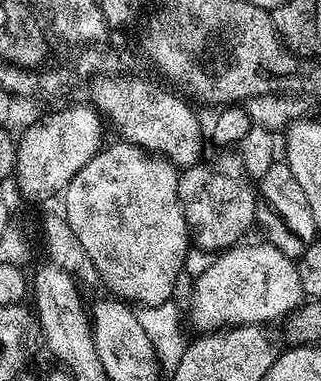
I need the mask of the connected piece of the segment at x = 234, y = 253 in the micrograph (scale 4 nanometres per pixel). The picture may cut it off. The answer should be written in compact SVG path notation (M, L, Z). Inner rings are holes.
M255 242L252 246L236 244L230 250L213 257L212 264L195 281L195 314L211 328L226 328L244 324L271 324L274 318L286 319L299 309L305 295L298 284L293 284L293 262L275 246Z

